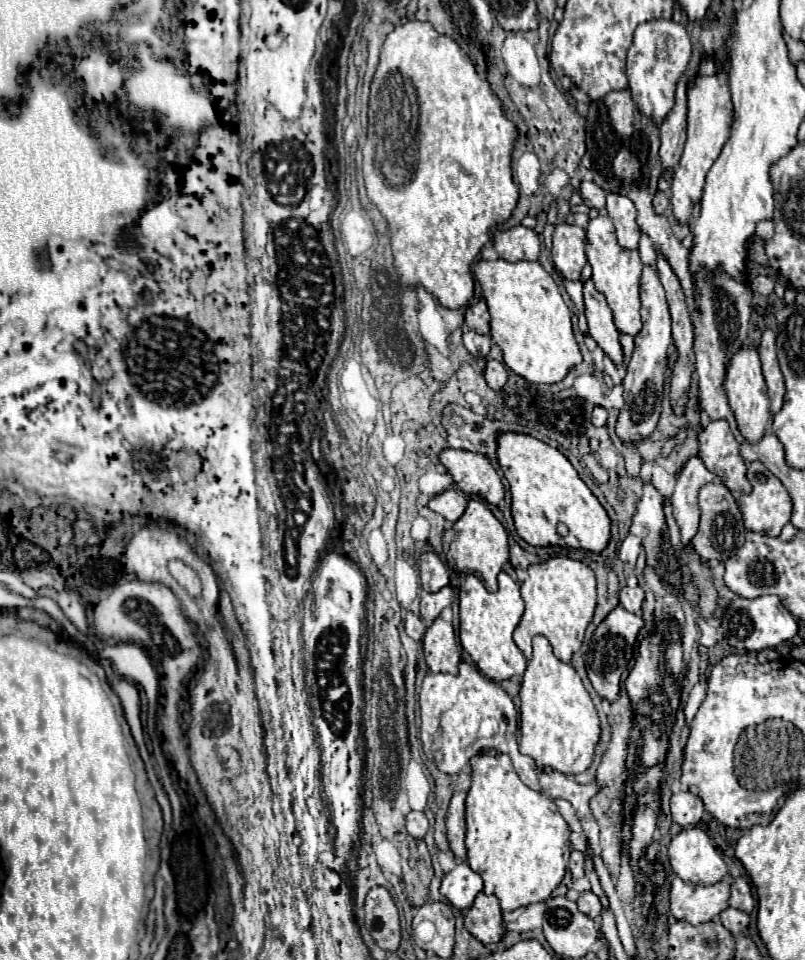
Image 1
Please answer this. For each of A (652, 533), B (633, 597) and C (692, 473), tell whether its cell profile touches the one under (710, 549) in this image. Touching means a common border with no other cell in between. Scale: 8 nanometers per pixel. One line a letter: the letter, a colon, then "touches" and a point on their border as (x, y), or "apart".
A: apart
B: apart
C: touches (699, 508)

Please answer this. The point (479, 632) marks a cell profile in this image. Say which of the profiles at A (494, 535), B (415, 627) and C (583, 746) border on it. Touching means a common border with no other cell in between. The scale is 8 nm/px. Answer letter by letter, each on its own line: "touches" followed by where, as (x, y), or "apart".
A: touches (483, 583)
B: apart
C: touches (525, 669)

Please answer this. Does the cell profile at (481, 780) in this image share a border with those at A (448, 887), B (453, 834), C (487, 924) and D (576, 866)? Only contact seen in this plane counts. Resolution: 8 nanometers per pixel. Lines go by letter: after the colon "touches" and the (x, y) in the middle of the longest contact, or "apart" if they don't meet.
A: touches (476, 873)
B: touches (466, 827)
C: touches (496, 897)
D: touches (568, 860)

